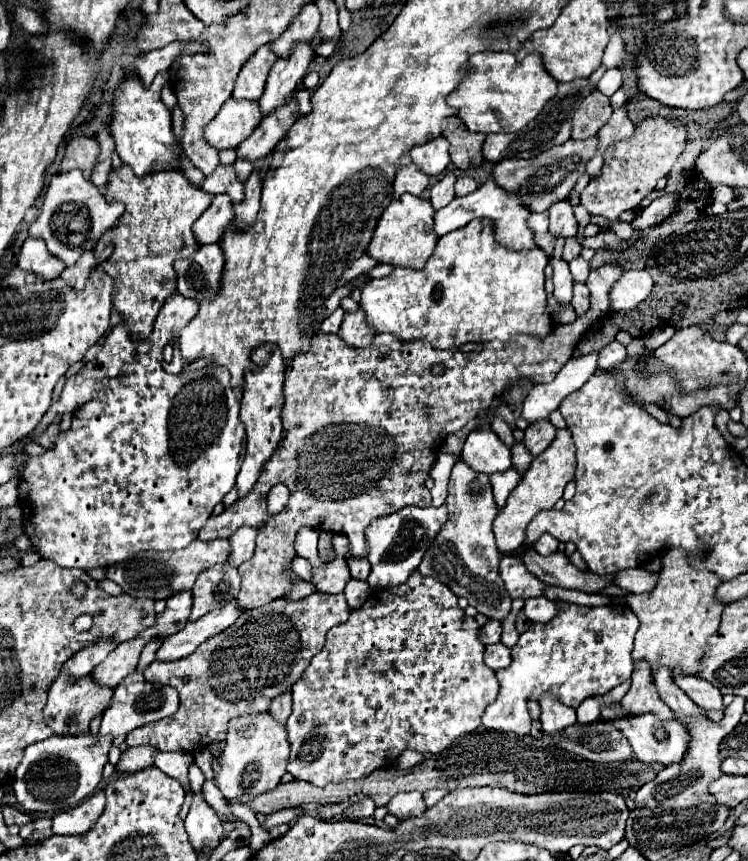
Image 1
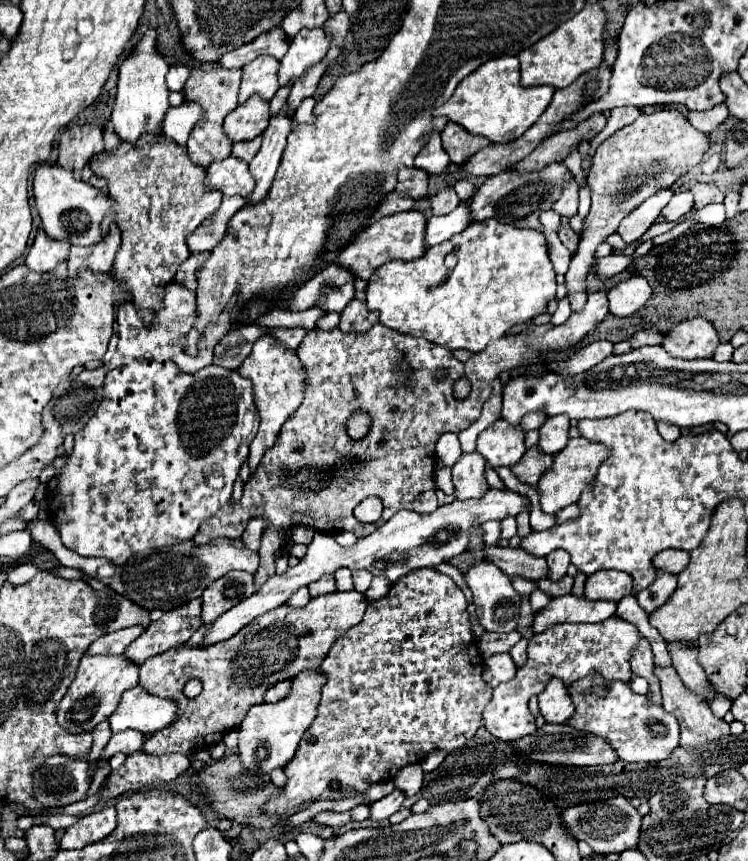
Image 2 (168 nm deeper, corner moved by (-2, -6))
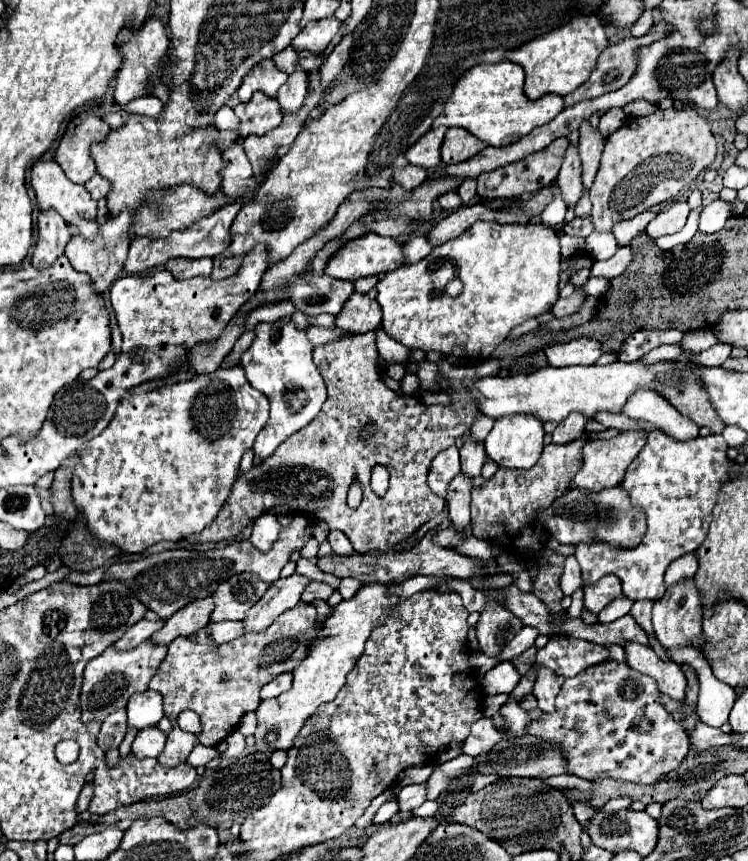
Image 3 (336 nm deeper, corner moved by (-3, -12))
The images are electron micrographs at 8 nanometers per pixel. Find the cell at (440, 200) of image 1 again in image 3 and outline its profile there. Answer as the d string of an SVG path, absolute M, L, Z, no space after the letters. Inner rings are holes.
M456 191L444 193L444 195L438 199L438 203L440 203L440 207L442 207L444 211L456 211L456 209L460 209L460 205L462 205L462 201L460 201L460 197L458 197Z

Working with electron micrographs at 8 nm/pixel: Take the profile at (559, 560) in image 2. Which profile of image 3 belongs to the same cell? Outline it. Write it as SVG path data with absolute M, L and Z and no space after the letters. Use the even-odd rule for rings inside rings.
M568 555L566 561L564 561L562 575L560 575L560 589L562 589L564 595L572 595L580 587L584 587L584 583L582 583L582 577L580 577L578 561L576 561L576 557Z

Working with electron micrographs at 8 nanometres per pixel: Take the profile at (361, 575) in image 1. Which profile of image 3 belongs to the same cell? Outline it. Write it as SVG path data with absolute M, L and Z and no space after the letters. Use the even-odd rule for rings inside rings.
M348 577L348 579L342 579L342 583L340 583L338 591L340 591L340 595L342 595L344 599L352 599L352 597L358 593L358 589L360 589L360 587L362 587L362 583L360 583L360 581L356 581L356 579Z

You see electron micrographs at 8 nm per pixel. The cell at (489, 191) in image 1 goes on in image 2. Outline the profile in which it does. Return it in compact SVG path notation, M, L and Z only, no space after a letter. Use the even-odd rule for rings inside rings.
M461 203L457 209L453 209L447 215L433 215L427 221L425 245L431 247L437 243L443 243L445 239L451 239L453 235L461 233L469 223L471 223L471 215L469 215L467 203Z

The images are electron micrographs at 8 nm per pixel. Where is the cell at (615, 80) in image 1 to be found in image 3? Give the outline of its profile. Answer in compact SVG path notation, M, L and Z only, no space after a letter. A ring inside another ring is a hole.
M610 109L600 117L598 129L604 138L608 138L624 124L626 118L623 109Z

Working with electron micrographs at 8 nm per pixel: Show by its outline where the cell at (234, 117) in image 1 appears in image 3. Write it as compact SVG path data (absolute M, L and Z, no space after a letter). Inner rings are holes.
M254 93L252 101L248 103L238 103L234 113L240 119L238 133L242 137L266 135L270 129L282 123L282 113L276 105L276 99L264 97L264 93Z

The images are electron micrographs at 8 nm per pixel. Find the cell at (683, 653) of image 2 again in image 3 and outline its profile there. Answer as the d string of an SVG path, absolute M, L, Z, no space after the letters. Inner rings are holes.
M692 579L668 587L666 593L658 601L654 601L652 607L654 633L664 649L678 649L692 645L692 639L702 633L700 621L702 621L702 605L700 597L696 597L696 585L692 585Z

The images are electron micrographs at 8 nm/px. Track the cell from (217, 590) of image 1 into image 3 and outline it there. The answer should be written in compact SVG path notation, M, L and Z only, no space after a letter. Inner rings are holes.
M238 573L232 575L228 581L220 583L220 587L214 593L214 611L210 615L212 621L242 621L246 617L246 611L260 601L260 597L266 593L270 585L260 581L258 577L252 577L250 573Z

